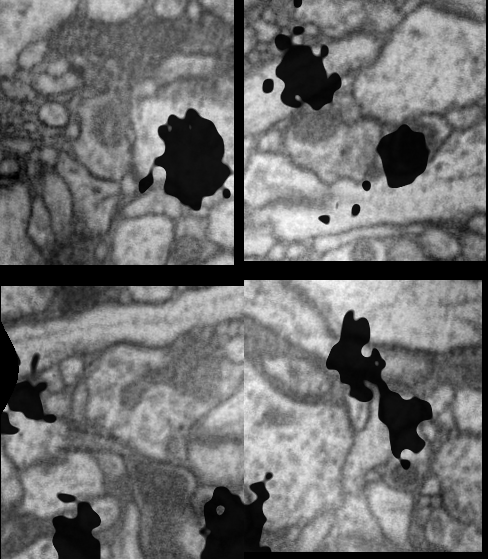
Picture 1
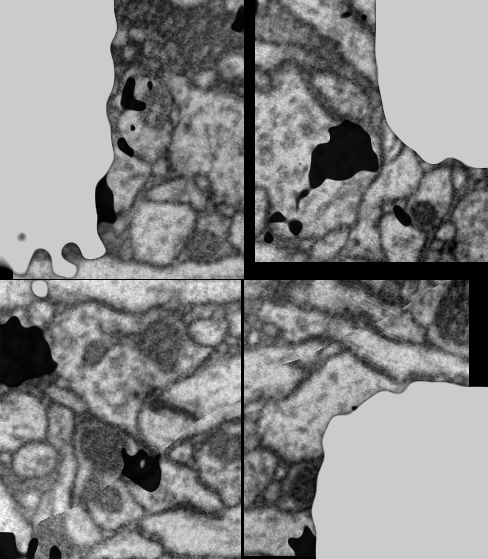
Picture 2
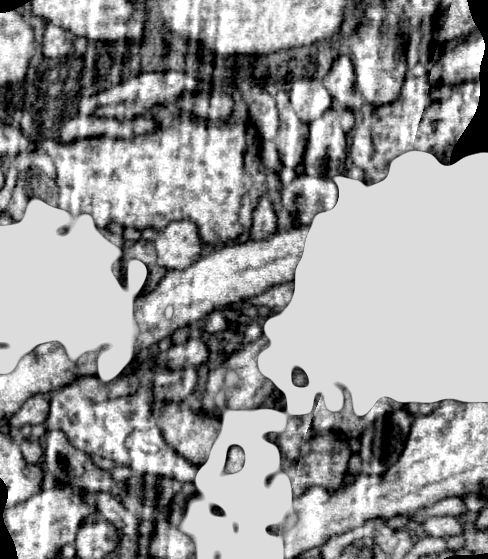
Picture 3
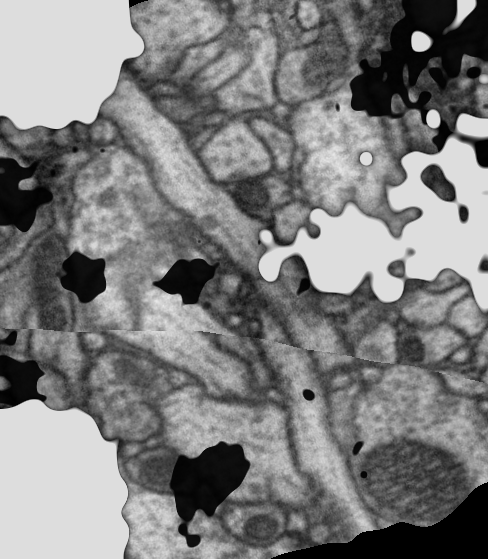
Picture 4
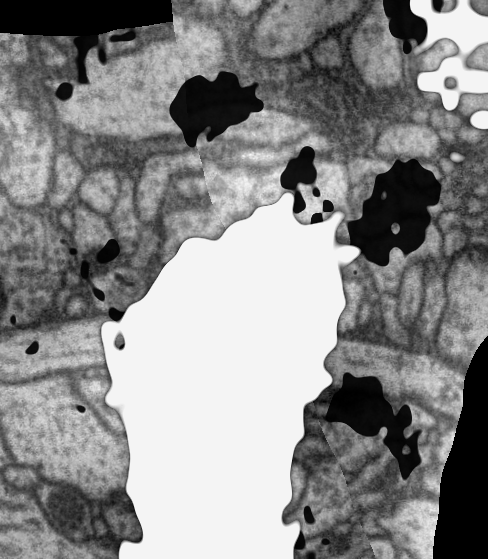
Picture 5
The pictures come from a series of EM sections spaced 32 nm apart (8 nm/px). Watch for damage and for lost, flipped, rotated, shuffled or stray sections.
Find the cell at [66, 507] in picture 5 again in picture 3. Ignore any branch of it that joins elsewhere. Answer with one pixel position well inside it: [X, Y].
[383, 443]

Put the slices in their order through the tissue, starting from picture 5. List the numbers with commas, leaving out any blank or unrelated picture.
5, 3, 4, 2, 1

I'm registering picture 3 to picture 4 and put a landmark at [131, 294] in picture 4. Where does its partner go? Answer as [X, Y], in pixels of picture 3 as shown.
[202, 423]

